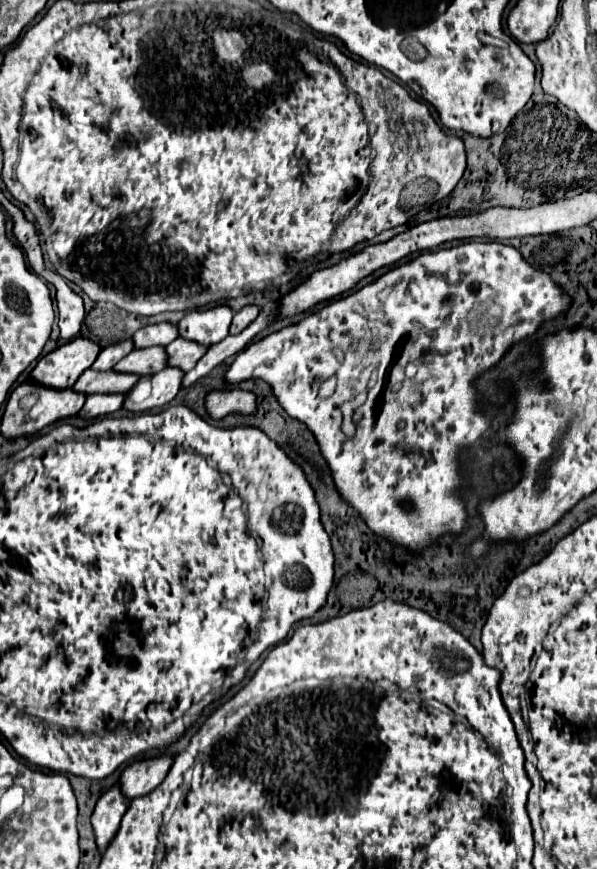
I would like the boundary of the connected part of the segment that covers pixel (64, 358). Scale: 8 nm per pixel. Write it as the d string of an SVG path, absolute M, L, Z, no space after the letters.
M80 336L72 338L46 354L30 376L32 380L50 388L70 388L74 386L76 378L80 378L80 374L94 364L98 352L100 346L96 342Z

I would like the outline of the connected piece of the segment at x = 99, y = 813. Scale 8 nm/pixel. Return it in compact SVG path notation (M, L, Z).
M118 784L100 796L92 814L92 828L94 828L96 846L100 852L104 852L108 844L114 840L126 808L128 808L128 802L126 798L122 798Z

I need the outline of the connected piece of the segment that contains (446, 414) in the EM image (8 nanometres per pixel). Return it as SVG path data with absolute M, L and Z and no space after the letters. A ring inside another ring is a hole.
M464 242L460 246L452 246L446 250L436 250L436 252L424 252L420 256L416 256L414 260L396 266L392 270L388 270L384 276L376 278L374 282L366 284L364 288L360 288L354 294L348 294L340 300L332 300L328 302L324 308L320 308L314 314L304 316L302 320L298 320L296 324L290 324L278 332L272 332L268 336L264 336L258 342L252 342L244 352L240 352L236 356L236 360L232 362L232 366L226 372L226 382L230 384L238 384L242 380L248 378L262 378L266 384L270 384L272 392L276 394L276 400L280 402L280 406L286 410L288 416L300 420L302 424L308 426L308 430L312 430L318 446L320 446L320 454L324 456L330 472L332 472L332 480L336 490L340 492L342 500L346 504L350 504L360 518L364 520L364 524L380 538L388 540L394 548L402 548L408 554L422 554L426 548L430 548L432 544L436 544L440 538L444 536L462 536L464 530L470 526L468 520L468 512L466 512L466 500L464 500L464 490L472 488L472 476L468 470L462 468L462 460L460 454L468 448L474 448L476 444L484 442L484 434L490 428L492 420L498 414L498 406L496 404L480 404L478 402L478 392L474 388L474 382L490 368L496 368L500 364L500 360L504 358L504 354L518 342L526 340L528 336L536 334L540 330L540 326L546 320L558 318L562 314L566 314L572 306L572 298L550 278L550 274L542 274L538 268L534 268L532 264L528 264L524 260L524 256L520 256L520 252L514 246L508 244L500 244L500 242ZM408 362L420 362L420 370L414 376L414 380L406 382L404 376L404 368ZM328 378L336 378L336 392L330 398L320 398L318 394L318 386L322 380ZM364 386L368 386L368 398L362 406L358 406L352 414L352 422L356 426L356 435L353 438L347 438L342 432L342 412L340 412L340 404L346 400L352 400L360 390L364 390ZM422 400L422 404L412 410L410 406L414 402Z

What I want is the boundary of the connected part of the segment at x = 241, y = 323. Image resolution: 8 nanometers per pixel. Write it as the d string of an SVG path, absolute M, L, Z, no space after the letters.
M248 304L248 306L244 306L242 310L238 310L238 312L234 314L234 318L232 318L230 334L238 334L240 330L244 330L244 328L256 318L258 312L260 312L260 308L258 308L256 304Z

